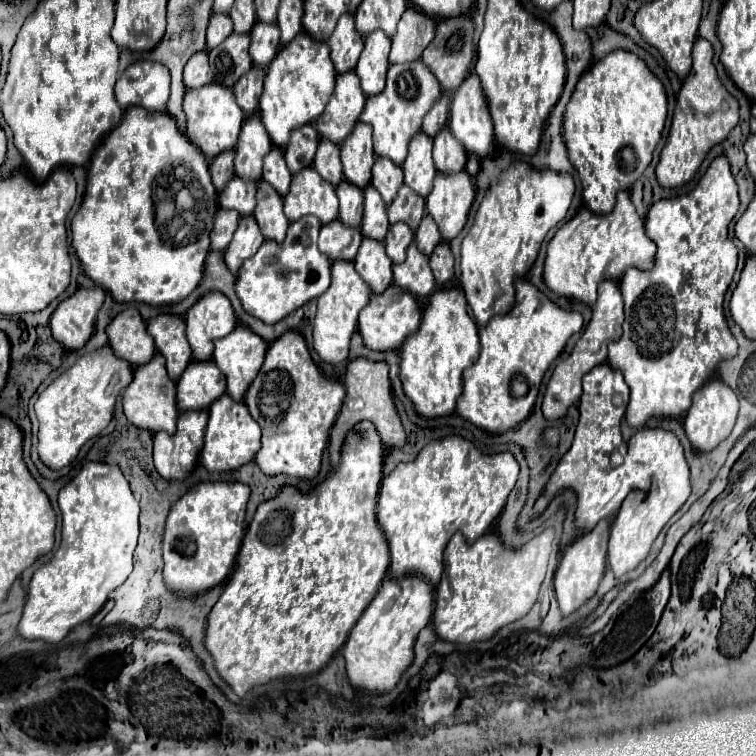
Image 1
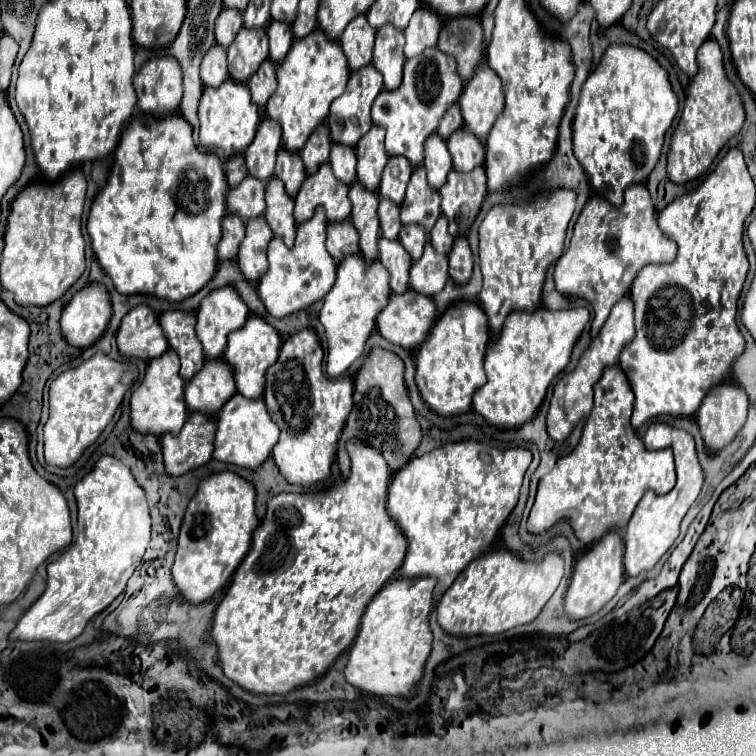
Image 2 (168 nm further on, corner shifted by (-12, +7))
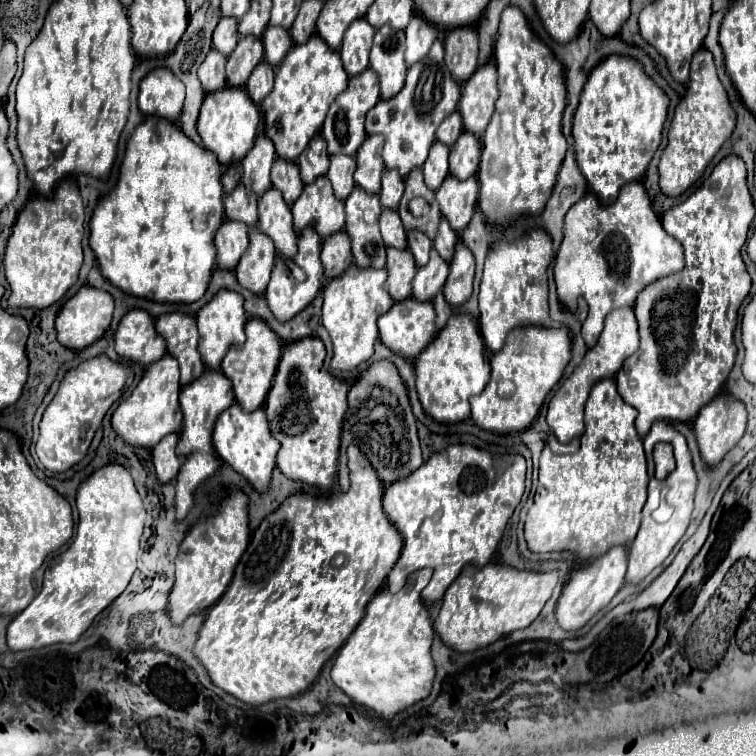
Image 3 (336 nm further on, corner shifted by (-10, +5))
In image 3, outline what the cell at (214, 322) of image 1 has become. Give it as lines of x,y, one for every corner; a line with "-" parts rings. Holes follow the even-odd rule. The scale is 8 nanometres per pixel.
230,290
218,292
218,296
214,296
214,300
210,300
210,304
206,304
206,308
202,308
198,312
196,322
198,322
198,332
200,332
198,352
200,352
206,368
218,370
228,348
242,346
246,340
246,334
244,334
246,312
242,308
242,296
238,296
238,292
230,292

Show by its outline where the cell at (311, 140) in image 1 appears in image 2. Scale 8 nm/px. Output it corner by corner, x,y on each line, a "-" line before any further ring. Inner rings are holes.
320,124
312,136
308,138
306,146
298,152
302,162
304,162
304,168
306,168
306,174
312,174
318,170
320,164
328,162
328,154
330,154
330,134
328,134
328,126
326,124

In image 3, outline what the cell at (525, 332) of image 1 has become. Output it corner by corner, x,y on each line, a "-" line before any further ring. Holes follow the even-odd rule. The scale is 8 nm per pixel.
516,328
510,332
508,342
502,350
498,350
492,360
492,376
486,384
484,392
470,400
472,416
470,420
488,432
510,434
526,430
546,398
546,394
554,388
554,384
562,378
566,364
570,362
570,338
568,328

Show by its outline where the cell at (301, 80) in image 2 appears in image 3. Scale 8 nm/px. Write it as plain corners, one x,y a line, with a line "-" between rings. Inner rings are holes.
310,36
306,44
294,44
276,70
276,82
272,92
262,102
266,136
274,142
276,154
284,160
296,160
310,138
322,128
322,120
328,114
334,98
346,90
348,74
342,68
338,50
328,48
328,44
318,36

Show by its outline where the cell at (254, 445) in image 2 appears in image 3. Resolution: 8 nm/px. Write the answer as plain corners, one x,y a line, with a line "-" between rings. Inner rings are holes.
232,404
216,420
214,428
214,446
218,456
230,464
240,476
244,476
256,492
268,492
272,470
276,468
276,454
280,450
278,440
270,434
268,420
262,408
254,412
244,412
238,404

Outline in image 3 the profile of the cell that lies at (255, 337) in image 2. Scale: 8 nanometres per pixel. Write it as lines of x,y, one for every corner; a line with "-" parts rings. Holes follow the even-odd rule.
252,318
246,324
246,344
242,348
230,348
228,354
222,360
222,372
230,378
236,394
236,402
242,406
244,412
254,412
258,410
266,394
272,386
272,378
276,374
280,356
282,356
282,342
280,338
270,330
270,326
264,320

